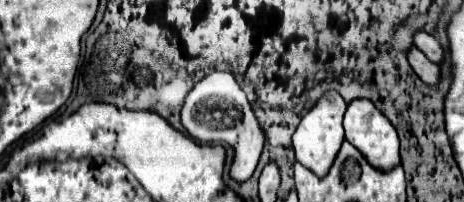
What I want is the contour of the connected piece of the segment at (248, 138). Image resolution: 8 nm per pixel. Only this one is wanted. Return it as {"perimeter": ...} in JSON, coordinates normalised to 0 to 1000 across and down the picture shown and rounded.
{"perimeter":[[[455,356],[442,376],[407,465],[399,495],[399,525],[390,545],[390,604],[407,673],[433,703],[463,703],[463,713],[494,713],[506,743],[506,782],[498,812],[498,881],[511,901],[528,901],[545,871],[558,772],[571,723],[571,653],[558,624],[558,594],[511,416],[506,376],[498,356]]]}

